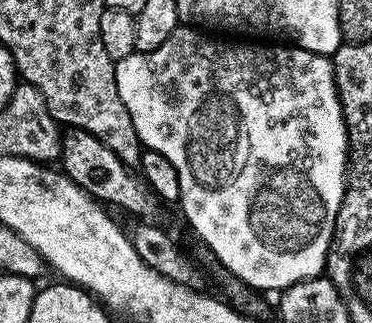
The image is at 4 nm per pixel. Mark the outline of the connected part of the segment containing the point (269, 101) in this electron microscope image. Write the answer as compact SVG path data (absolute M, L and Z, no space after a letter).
M180 26L175 29L175 33L169 38L165 38L165 42L161 42L161 46L157 46L157 50L153 50L152 52L135 51L129 58L116 63L115 77L117 78L117 90L121 94L121 102L125 102L125 110L129 110L129 118L133 118L133 126L139 135L139 143L143 145L144 149L156 152L157 154L165 154L165 158L169 158L169 162L173 162L173 166L177 170L177 178L179 179L179 198L177 204L178 207L183 207L184 218L191 223L192 230L203 239L204 245L202 247L206 251L212 252L216 260L220 260L223 263L223 267L228 268L237 279L245 282L251 288L267 293L273 291L274 288L282 290L302 280L312 280L314 276L322 276L327 266L327 252L331 249L331 240L335 237L335 219L339 213L339 207L343 205L343 195L347 192L347 166L349 163L347 127L345 126L345 118L343 117L341 102L337 94L337 86L335 85L335 65L328 57L319 56L316 52L310 52L304 48L296 48L287 42L240 42L235 38L219 38L223 40L214 40L211 36L214 35L208 34L206 31L194 26Z

